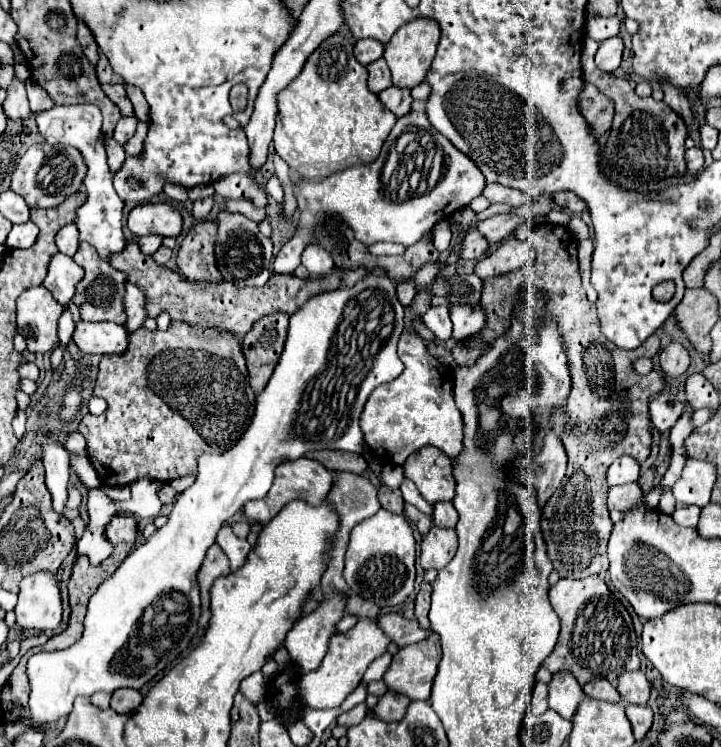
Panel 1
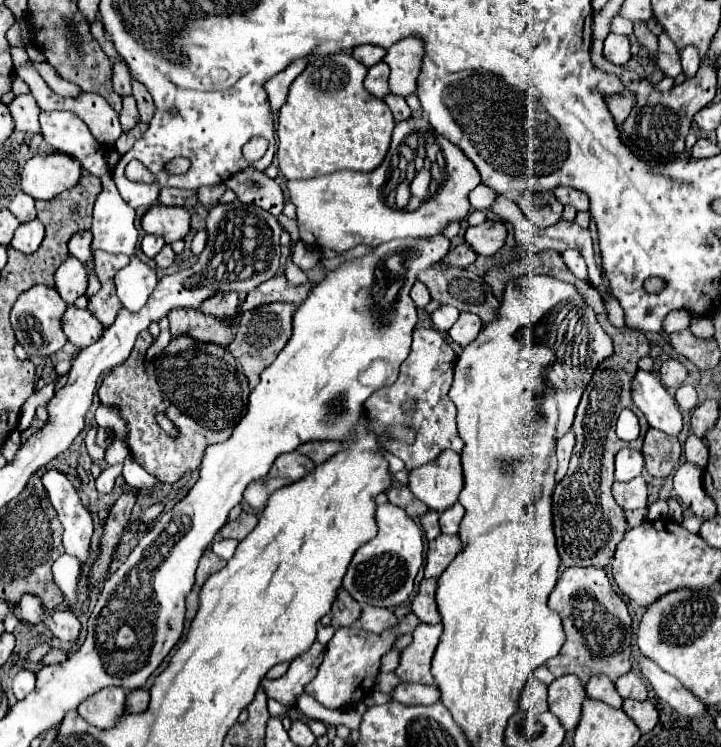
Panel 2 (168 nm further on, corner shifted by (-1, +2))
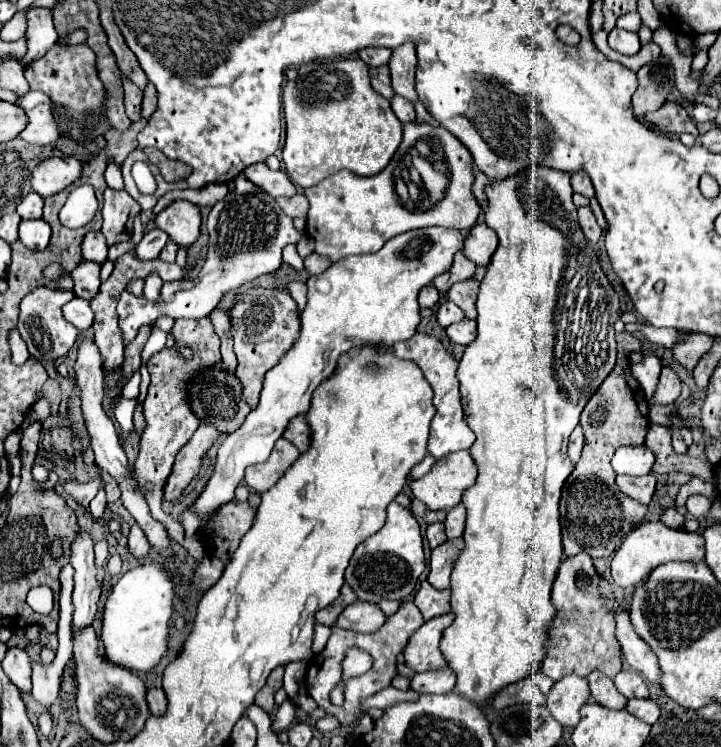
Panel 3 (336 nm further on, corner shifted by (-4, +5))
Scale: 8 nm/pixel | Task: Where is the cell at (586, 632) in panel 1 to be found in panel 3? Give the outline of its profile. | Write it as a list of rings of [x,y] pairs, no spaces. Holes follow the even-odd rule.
[[[578,553],[566,557],[558,567],[552,591],[556,617],[548,627],[542,673],[558,681],[570,673],[588,677],[592,671],[602,671],[612,679],[622,669],[622,653],[614,637],[614,617],[604,611],[602,597],[598,597],[598,581],[594,581],[594,561],[590,555]]]

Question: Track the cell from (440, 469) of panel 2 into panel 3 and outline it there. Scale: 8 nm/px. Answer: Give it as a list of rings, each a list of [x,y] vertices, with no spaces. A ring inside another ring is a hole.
[[[456,451],[438,459],[428,475],[410,483],[418,501],[430,511],[450,511],[460,503],[462,493],[476,483],[478,469],[470,451]]]

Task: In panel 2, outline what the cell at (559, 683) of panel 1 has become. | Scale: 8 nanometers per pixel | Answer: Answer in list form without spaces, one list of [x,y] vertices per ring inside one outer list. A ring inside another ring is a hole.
[[[573,674],[561,676],[549,686],[549,710],[561,720],[565,730],[573,730],[581,716],[581,704],[585,700],[585,688]]]

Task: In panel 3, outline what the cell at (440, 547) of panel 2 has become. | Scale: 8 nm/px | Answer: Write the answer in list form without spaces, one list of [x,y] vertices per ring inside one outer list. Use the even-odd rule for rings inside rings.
[[[450,539],[442,545],[438,545],[436,549],[432,549],[432,557],[430,557],[430,575],[428,575],[428,583],[442,591],[450,587],[450,573],[452,567],[460,555],[464,547],[462,539]]]

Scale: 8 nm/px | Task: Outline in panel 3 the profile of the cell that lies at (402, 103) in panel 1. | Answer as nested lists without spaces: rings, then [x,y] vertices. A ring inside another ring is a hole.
[[[394,97],[392,99],[392,109],[396,113],[396,117],[402,121],[402,123],[410,123],[416,119],[416,113],[414,113],[414,107],[410,101],[406,101],[404,97]]]

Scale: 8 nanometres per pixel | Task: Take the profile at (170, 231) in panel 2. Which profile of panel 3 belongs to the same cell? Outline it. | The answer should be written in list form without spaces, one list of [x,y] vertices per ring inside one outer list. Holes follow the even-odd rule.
[[[174,201],[156,217],[156,227],[166,231],[176,245],[188,249],[200,235],[200,207],[190,201]]]

